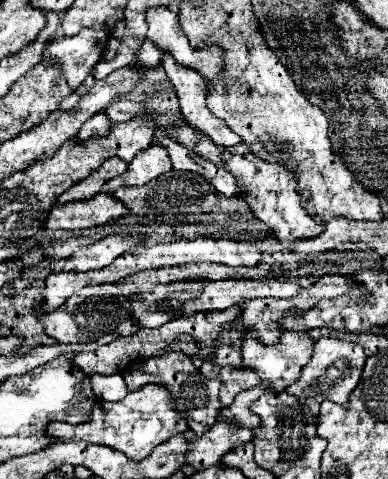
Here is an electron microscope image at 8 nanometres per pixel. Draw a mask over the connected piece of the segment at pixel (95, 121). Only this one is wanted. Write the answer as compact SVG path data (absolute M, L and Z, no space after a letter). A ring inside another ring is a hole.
M98 112L96 116L92 116L86 124L82 124L80 132L78 132L78 138L80 140L86 140L90 136L106 136L106 132L110 130L110 120L104 112Z

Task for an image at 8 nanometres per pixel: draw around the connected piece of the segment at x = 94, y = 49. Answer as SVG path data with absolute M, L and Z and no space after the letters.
M84 28L72 38L50 40L44 48L44 56L62 64L68 86L76 90L84 82L84 76L102 59L108 40L104 30Z

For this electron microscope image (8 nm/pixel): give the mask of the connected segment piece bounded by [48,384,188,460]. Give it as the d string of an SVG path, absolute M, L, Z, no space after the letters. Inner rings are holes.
M146 384L136 392L128 392L126 398L118 402L104 402L98 400L88 416L88 422L82 424L68 424L68 422L52 422L48 424L48 438L52 442L60 440L86 440L90 444L102 444L124 452L132 460L144 460L150 452L170 440L172 436L184 432L188 428L182 414L174 410L172 396L164 386Z

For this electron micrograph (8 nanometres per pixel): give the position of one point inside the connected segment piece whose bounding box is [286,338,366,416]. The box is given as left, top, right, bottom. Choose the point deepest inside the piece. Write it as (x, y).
(334, 370)

